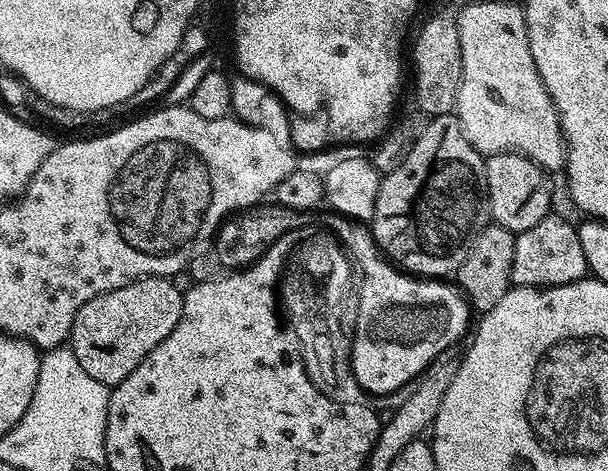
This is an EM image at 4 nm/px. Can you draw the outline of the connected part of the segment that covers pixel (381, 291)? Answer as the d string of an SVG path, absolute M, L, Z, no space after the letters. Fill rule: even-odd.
M354 221L349 226L348 255L356 264L357 274L358 271L362 274L362 284L358 287L358 316L354 319L354 335L352 331L350 343L353 382L359 383L363 391L374 397L386 395L389 391L401 392L438 354L459 342L457 339L465 333L472 311L465 298L453 286L450 288L446 281L434 277L415 277L383 258L374 241L374 232L365 222Z

